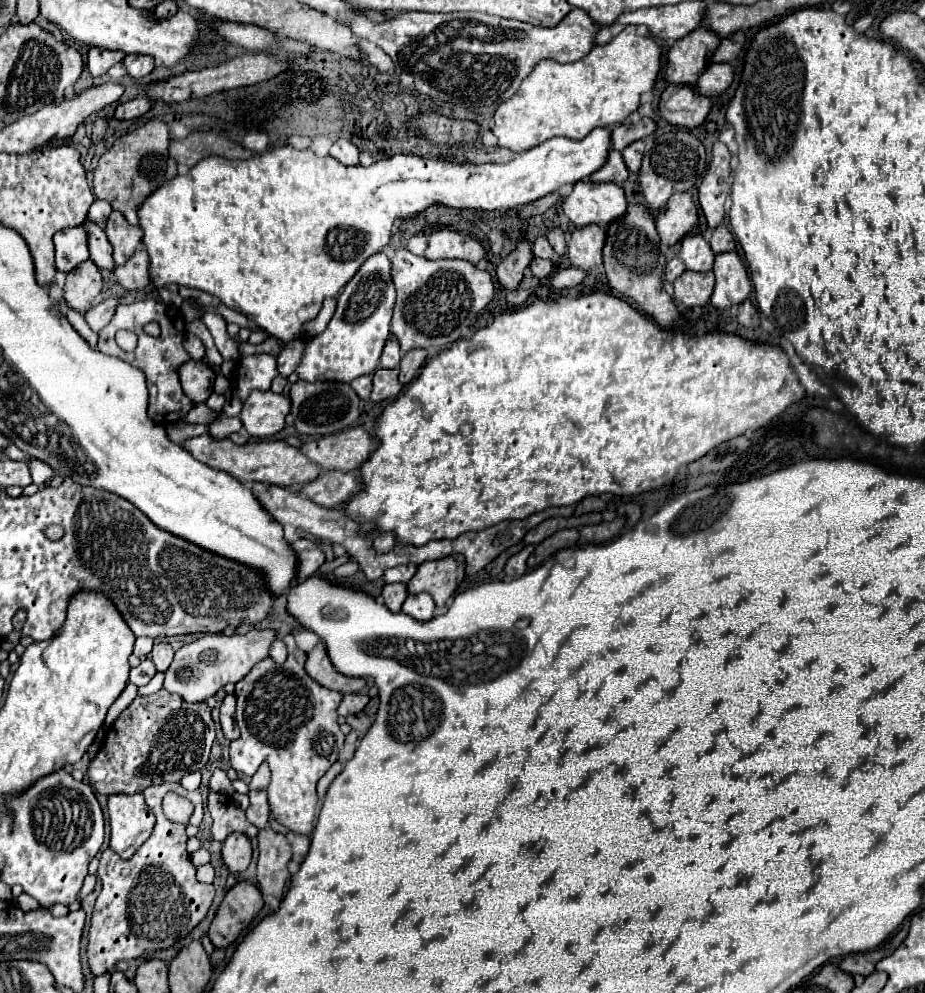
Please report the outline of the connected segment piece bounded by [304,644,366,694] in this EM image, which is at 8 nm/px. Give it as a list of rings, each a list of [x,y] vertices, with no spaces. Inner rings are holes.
[[[316,644],[314,650],[308,652],[304,668],[314,682],[318,682],[328,690],[338,690],[346,694],[346,692],[360,692],[366,686],[364,678],[346,678],[342,674],[336,674],[334,666],[330,666],[330,658],[326,658],[326,650],[322,648],[322,644]]]

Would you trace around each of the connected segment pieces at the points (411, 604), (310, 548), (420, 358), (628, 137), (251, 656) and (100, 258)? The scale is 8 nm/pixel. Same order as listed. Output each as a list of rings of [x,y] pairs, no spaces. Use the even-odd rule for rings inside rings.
[[[414,594],[414,596],[408,596],[404,606],[402,606],[402,612],[416,618],[416,620],[430,620],[434,618],[434,610],[436,610],[436,604],[434,600],[428,596],[428,594]]]
[[[296,540],[292,544],[292,548],[296,550],[296,556],[300,560],[298,566],[298,578],[308,578],[312,576],[322,564],[324,564],[324,552],[318,544],[310,542],[310,540]]]
[[[416,348],[416,350],[410,350],[408,354],[404,354],[404,358],[400,360],[400,382],[410,384],[416,378],[416,374],[424,362],[426,362],[426,350],[422,350],[422,348]]]
[[[640,118],[640,122],[636,122],[636,124],[620,124],[620,126],[612,128],[610,144],[614,150],[622,152],[628,144],[632,144],[636,140],[644,140],[654,130],[656,130],[656,124],[652,118]]]
[[[250,630],[234,636],[206,634],[174,654],[170,668],[164,672],[164,690],[180,694],[186,702],[202,702],[220,690],[220,686],[242,680],[256,662],[268,656],[268,648],[274,640],[276,634],[272,630]]]
[[[86,220],[84,226],[90,226],[90,258],[100,270],[114,270],[114,260],[112,260],[112,246],[100,226],[94,222]]]

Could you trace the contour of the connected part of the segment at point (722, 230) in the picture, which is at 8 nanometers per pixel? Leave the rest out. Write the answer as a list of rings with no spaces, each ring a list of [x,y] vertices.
[[[720,224],[714,232],[712,232],[712,238],[710,238],[710,246],[716,254],[720,252],[726,252],[726,250],[734,250],[736,248],[736,242],[734,242],[734,236],[730,234],[730,230]]]

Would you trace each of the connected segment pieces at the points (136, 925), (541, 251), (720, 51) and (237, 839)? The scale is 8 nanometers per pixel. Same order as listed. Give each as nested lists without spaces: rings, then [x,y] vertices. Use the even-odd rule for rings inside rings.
[[[180,782],[148,786],[142,794],[146,804],[156,816],[152,836],[138,848],[130,860],[122,860],[116,852],[106,848],[100,856],[98,876],[102,880],[102,892],[88,928],[88,964],[94,976],[106,974],[116,962],[140,958],[142,954],[166,950],[178,940],[186,938],[208,914],[214,900],[214,886],[200,884],[196,880],[196,866],[186,852],[186,824],[170,822],[162,812],[162,798],[168,792],[176,792],[194,804],[190,824],[202,820],[202,796],[198,790],[188,792]]]
[[[542,234],[536,236],[534,246],[532,246],[532,254],[534,254],[536,258],[548,258],[548,260],[552,260],[552,262],[558,262],[558,260],[560,260],[560,256],[554,254],[552,246],[548,244],[548,240],[546,240]]]
[[[724,38],[724,40],[720,40],[720,46],[718,46],[716,52],[712,54],[710,62],[730,62],[730,60],[736,58],[738,54],[740,54],[740,46],[734,44],[732,40]]]
[[[230,834],[222,842],[222,860],[232,874],[246,870],[252,860],[250,840],[244,834]]]

